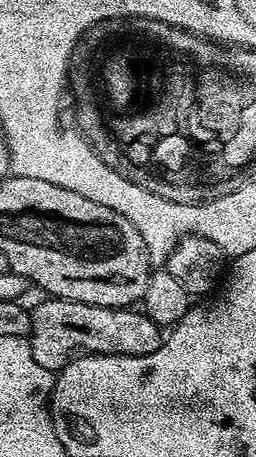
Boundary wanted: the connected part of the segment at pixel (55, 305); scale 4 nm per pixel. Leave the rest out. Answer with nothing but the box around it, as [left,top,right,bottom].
[30,298,165,360]

